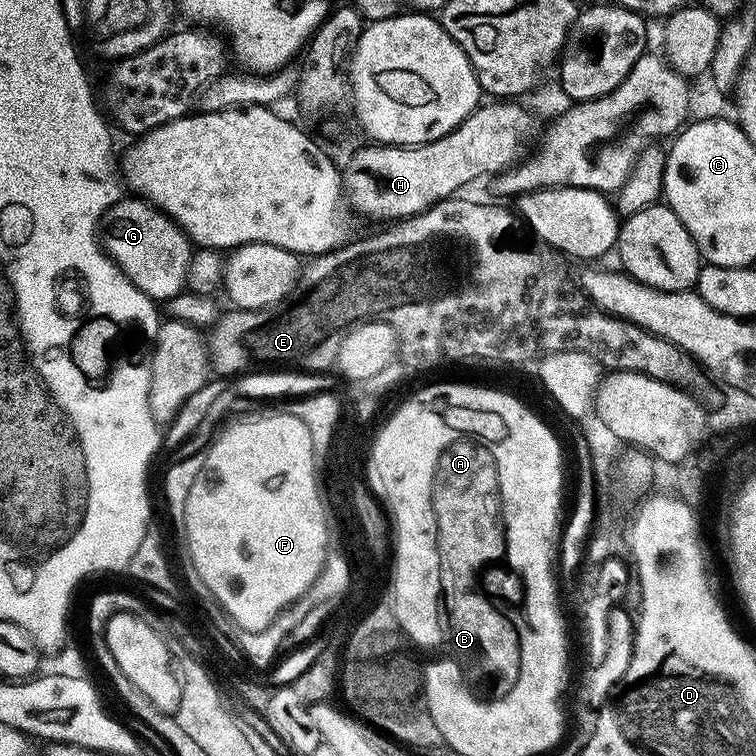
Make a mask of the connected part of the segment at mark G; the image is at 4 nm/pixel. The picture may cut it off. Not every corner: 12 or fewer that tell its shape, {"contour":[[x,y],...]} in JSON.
{"contour":[[143,198],[100,219],[107,256],[154,302],[188,286],[194,245]]}

